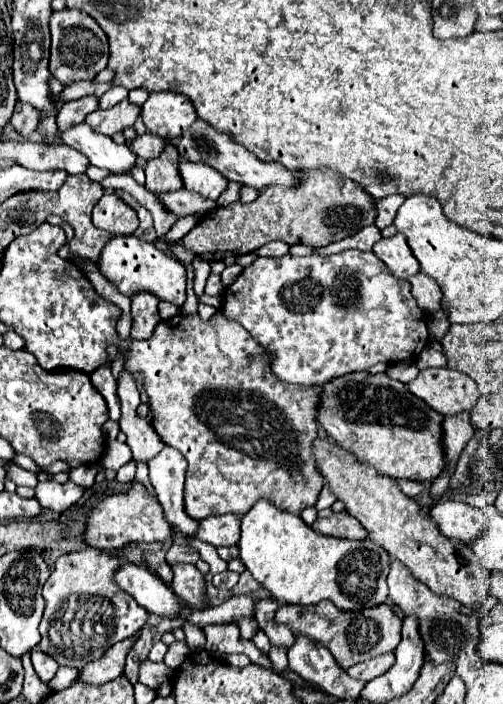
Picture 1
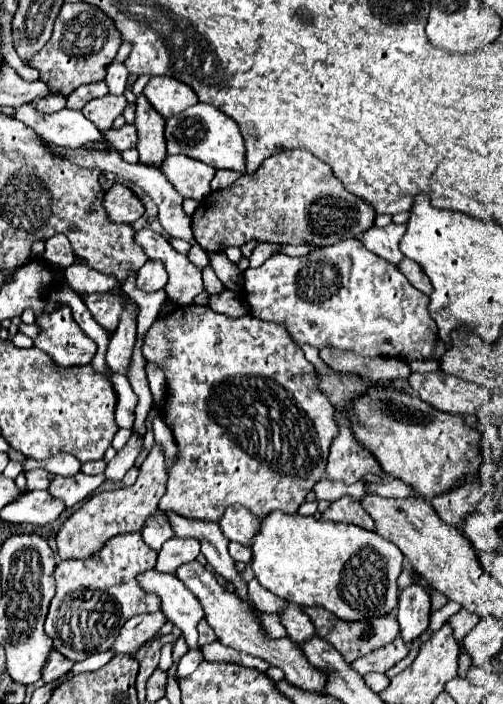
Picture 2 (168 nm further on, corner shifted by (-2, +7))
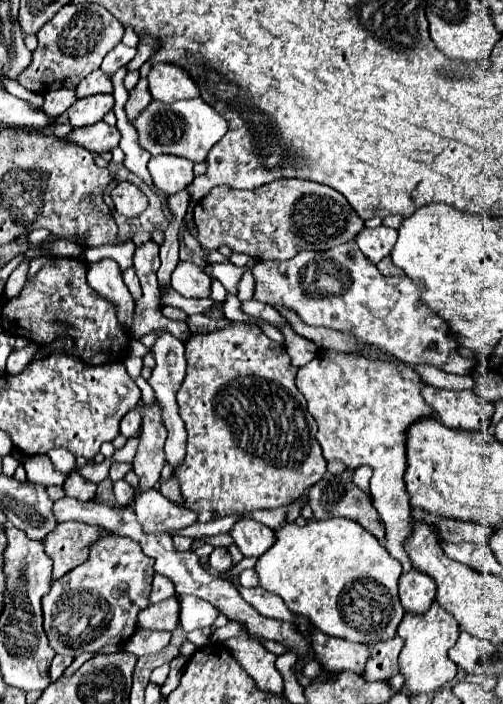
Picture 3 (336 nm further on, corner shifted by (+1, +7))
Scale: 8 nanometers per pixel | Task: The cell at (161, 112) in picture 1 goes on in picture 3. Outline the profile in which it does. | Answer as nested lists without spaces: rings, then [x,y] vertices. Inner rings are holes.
[[[164,63],[154,65],[148,75],[148,83],[150,83],[152,99],[162,103],[200,97],[194,79],[186,71],[178,69],[178,65],[164,65]]]

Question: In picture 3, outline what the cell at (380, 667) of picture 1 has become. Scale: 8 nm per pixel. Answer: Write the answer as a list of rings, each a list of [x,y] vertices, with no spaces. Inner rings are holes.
[[[400,637],[388,639],[388,641],[380,641],[372,647],[370,659],[366,663],[366,681],[382,681],[382,679],[390,679],[396,673],[400,673],[398,669],[398,655],[402,649],[404,641]]]

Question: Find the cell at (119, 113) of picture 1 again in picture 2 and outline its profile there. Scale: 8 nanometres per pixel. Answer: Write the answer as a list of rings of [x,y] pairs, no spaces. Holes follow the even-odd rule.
[[[105,95],[105,97],[99,97],[99,99],[93,99],[89,101],[81,113],[93,121],[101,131],[105,129],[111,129],[113,127],[113,121],[123,113],[123,109],[127,107],[127,99],[123,95]]]

